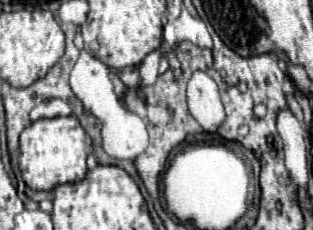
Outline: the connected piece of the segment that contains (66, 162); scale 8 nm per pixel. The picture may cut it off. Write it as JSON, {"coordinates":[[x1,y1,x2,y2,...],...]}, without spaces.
{"coordinates":[[74,115,38,119,30,123,20,135,20,171,30,189,52,191,60,183,82,181,86,175,86,157,92,153,86,131]]}

